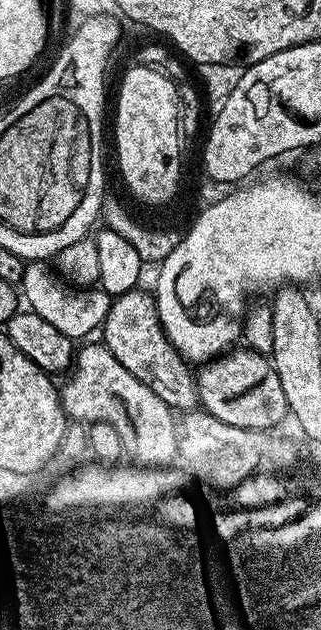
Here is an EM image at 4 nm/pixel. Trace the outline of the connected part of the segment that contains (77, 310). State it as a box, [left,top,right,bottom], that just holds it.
[19,260,113,341]

